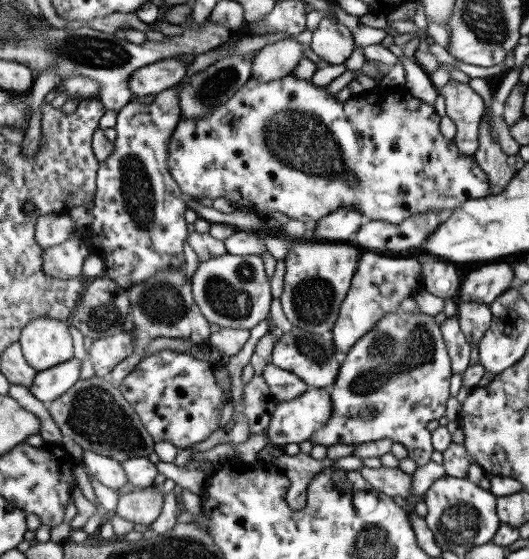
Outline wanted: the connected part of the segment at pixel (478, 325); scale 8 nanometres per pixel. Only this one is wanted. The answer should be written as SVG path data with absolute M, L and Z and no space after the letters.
M459 302L457 303L457 311L455 313L459 323L459 329L463 337L470 344L470 347L476 347L482 335L488 329L491 318L488 305L480 305L480 303Z

